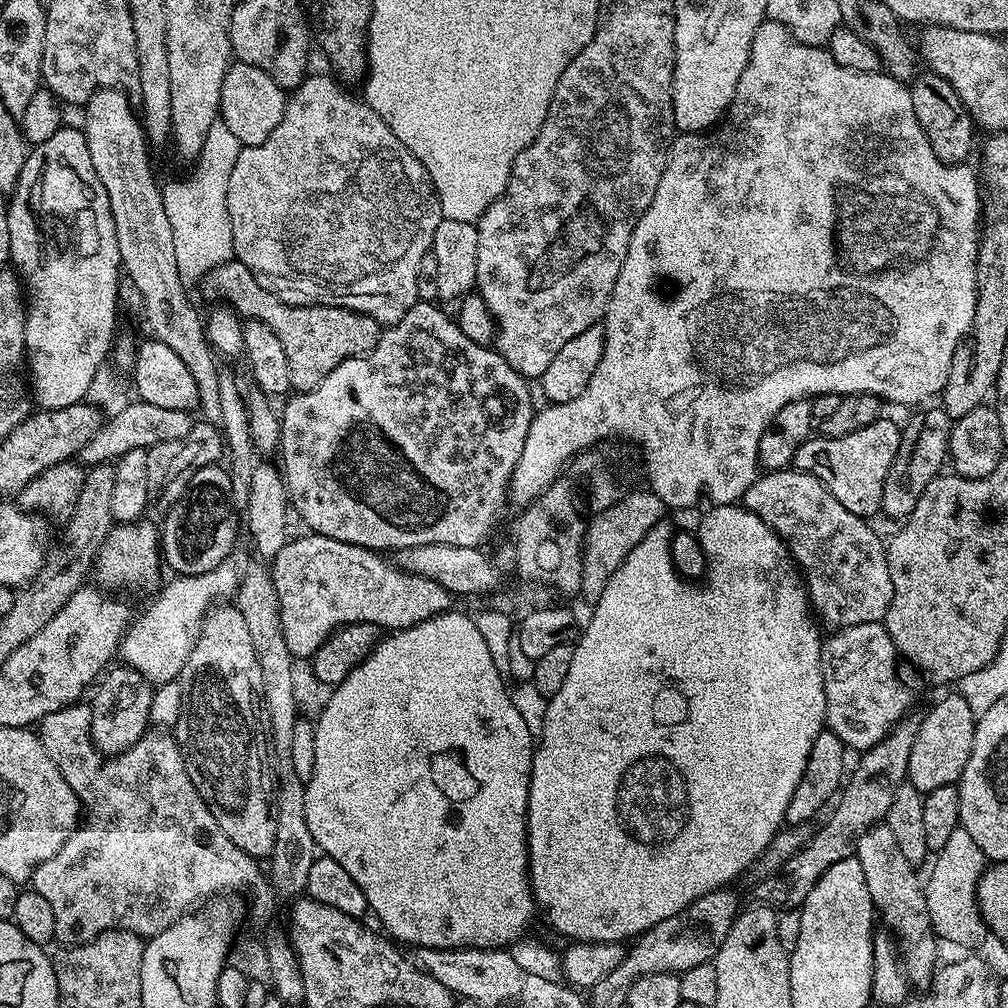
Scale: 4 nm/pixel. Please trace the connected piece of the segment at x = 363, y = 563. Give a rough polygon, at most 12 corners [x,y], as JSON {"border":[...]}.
{"border":[[325,536],[270,560],[282,636],[310,658],[347,624],[413,628],[438,581]]}

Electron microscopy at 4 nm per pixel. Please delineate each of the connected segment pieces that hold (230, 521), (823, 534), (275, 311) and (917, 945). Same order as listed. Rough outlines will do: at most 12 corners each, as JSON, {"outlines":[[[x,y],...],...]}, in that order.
{"outlines":[[[216,464],[186,480],[164,516],[162,560],[176,576],[233,555],[242,516]],[[795,470],[742,504],[783,540],[811,611],[836,630],[883,621],[885,541]],[[235,258],[202,277],[206,295],[278,334],[296,392],[374,350],[377,320],[286,304]],[[886,822],[858,838],[855,858],[873,909],[900,931],[913,989],[938,967],[922,880]]]}

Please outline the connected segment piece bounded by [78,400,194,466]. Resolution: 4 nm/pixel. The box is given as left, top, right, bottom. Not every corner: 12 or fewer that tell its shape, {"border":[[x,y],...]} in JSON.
{"border":[[129,401],[78,453],[86,466],[184,439],[182,410]]}

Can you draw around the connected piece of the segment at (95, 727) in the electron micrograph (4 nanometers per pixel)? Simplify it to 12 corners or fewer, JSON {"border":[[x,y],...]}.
{"border":[[112,666],[91,693],[99,752],[130,750],[150,728],[153,685]]}

